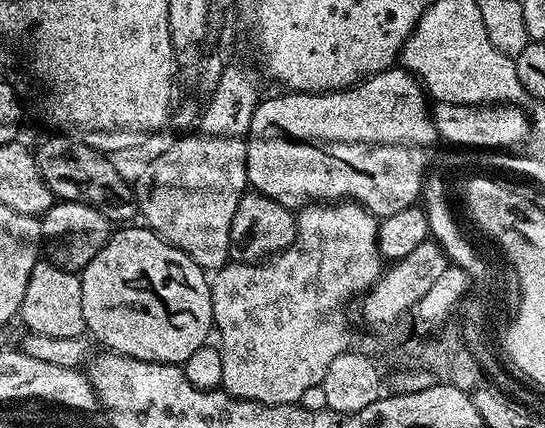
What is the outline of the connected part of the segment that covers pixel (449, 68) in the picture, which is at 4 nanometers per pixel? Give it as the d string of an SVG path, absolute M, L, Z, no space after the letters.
M419 25L421 29L414 31L415 37L409 37L405 43L405 47L401 50L399 56L400 66L405 70L417 76L422 87L425 88L428 98L438 103L454 103L455 105L475 105L480 107L482 105L517 105L526 98L523 85L519 85L519 73L517 72L517 64L515 59L511 56L504 55L491 45L491 40L487 37L486 26L484 25Z

